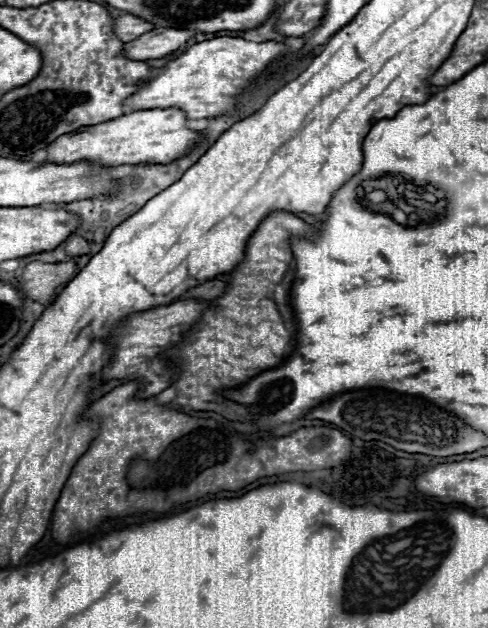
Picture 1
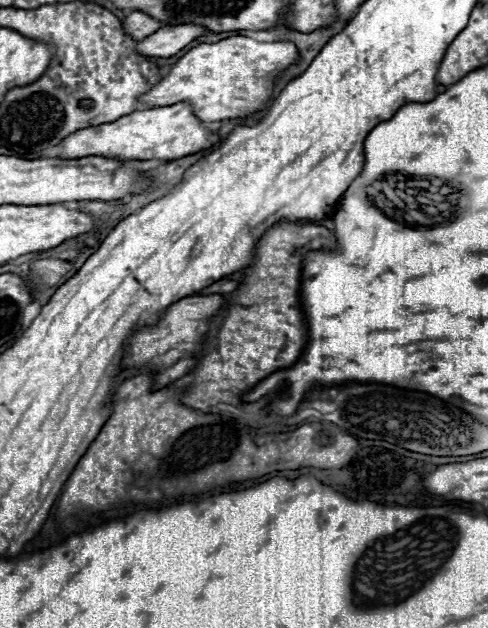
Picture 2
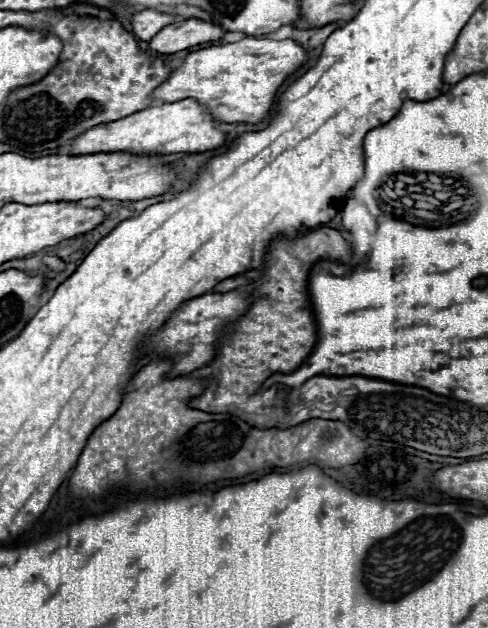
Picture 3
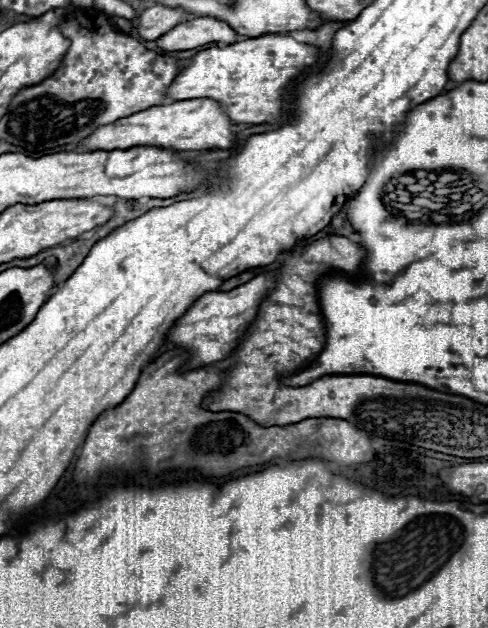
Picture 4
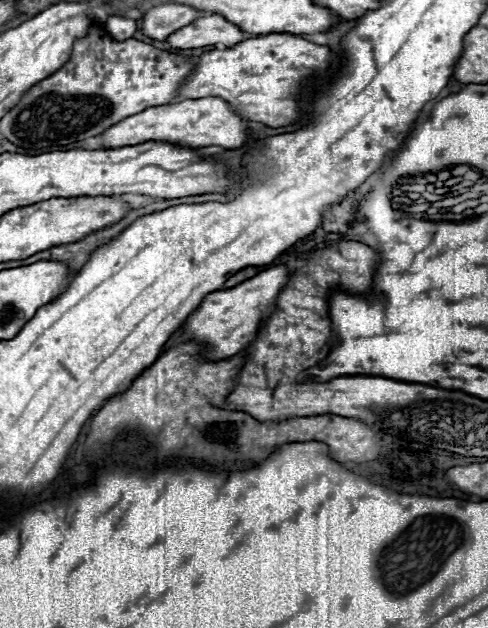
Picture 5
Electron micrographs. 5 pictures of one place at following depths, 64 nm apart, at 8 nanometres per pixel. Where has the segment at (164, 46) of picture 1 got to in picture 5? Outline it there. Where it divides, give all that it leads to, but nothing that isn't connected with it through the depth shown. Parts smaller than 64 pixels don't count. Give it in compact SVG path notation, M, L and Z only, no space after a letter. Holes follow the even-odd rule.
M212 14L212 16L202 16L196 18L196 22L176 30L174 34L170 34L164 42L170 48L200 48L200 46L212 46L212 44L220 44L220 46L234 46L242 40L250 38L250 34L240 32L238 26L230 24L226 18Z

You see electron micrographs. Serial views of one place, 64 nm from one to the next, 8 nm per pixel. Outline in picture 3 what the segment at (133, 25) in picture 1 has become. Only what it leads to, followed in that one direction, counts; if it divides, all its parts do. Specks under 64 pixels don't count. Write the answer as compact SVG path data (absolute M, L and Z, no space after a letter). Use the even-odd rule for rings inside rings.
M142 10L142 12L134 12L130 18L130 26L132 32L138 40L148 42L154 34L158 34L164 26L172 24L176 18L168 16L168 14L160 14L156 10Z

